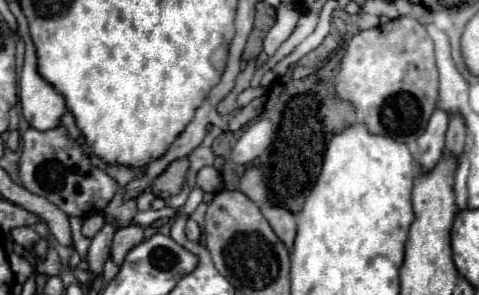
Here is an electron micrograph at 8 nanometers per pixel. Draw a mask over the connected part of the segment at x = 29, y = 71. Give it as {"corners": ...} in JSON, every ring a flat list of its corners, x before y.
{"corners":[[20,16,20,26,22,26,20,36,26,42,26,58,18,82,22,116,28,120,32,128,44,132,58,126,60,116,66,112,64,98,36,72,36,52,22,16]]}

